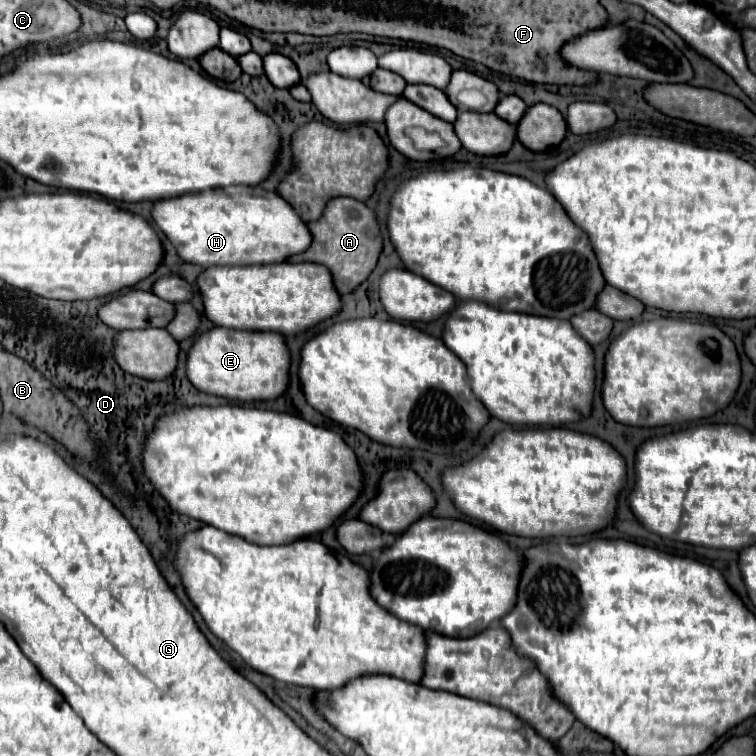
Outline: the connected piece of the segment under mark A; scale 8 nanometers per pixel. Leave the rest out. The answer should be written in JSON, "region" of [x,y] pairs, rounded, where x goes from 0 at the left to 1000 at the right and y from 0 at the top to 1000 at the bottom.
{"region":[[[442,262],[434,267],[426,288],[421,294],[407,296],[415,320],[413,325],[386,339],[384,347],[423,347],[437,354],[444,381],[450,389],[468,386],[500,349],[500,341],[505,336],[505,312],[503,312],[503,296],[500,296],[500,312],[497,312],[497,283],[489,278],[481,267],[474,267],[468,262]]]}

